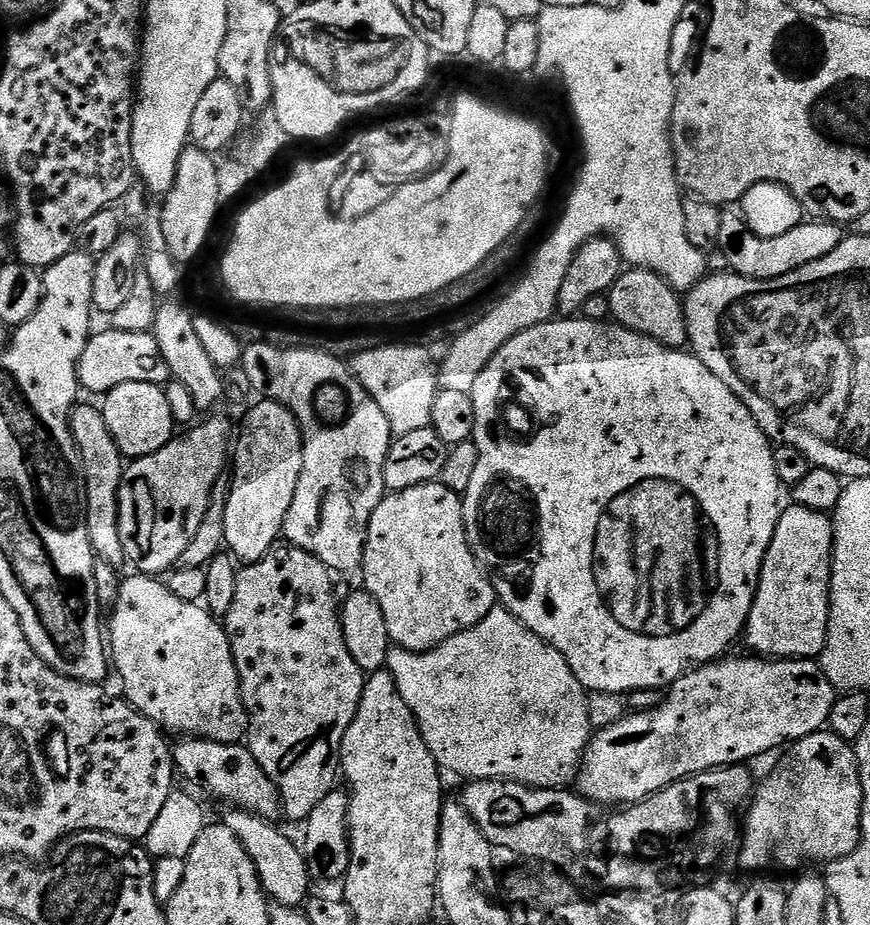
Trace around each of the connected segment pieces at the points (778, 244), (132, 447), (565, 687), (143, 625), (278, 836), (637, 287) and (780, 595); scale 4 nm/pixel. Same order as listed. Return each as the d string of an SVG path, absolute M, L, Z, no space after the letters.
M724 210L721 211L720 217L722 226L718 252L725 256L729 269L737 276L755 280L780 278L782 274L790 274L810 262L816 262L818 258L826 258L826 254L830 254L830 250L839 246L840 241L846 236L845 229L841 225L812 218L794 226L786 234L774 238L762 238L749 231L742 215L736 212L734 214L732 210Z
M126 382L110 389L102 401L106 426L121 456L125 458L149 456L162 450L162 446L166 446L174 438L172 428L177 427L177 422L170 414L170 405L166 402L163 387L152 385L150 382Z
M357 590L357 592L350 593L345 600L343 597L340 621L346 638L346 650L350 650L354 662L358 662L358 666L364 673L371 674L381 671L386 665L386 670L398 686L398 694L402 694L402 698L406 698L406 706L410 706L410 710L414 714L416 725L426 742L426 746L430 746L430 754L434 754L437 764L445 773L453 772L456 776L464 776L465 781L513 780L516 784L526 784L529 788L563 789L575 781L580 761L584 758L584 751L587 750L588 742L591 740L594 731L588 713L588 692L582 686L582 682L578 682L574 670L570 670L566 658L562 658L562 654L558 654L558 650L554 650L554 646L550 646L542 638L538 638L538 634L530 631L515 614L508 611L507 607L492 608L490 614L486 614L486 618L482 618L482 622L446 638L446 642L442 642L425 652L411 652L405 648L390 647L388 631L386 630L386 617L382 614L382 606L378 606L378 602L369 592Z
M132 574L132 577L121 579L118 598L115 604L111 605L112 617L106 620L106 640L110 645L110 660L114 665L114 672L120 675L120 680L124 683L123 695L129 704L136 708L146 718L150 718L165 733L184 732L185 737L199 738L201 740L213 740L223 744L238 744L247 737L248 734L248 711L244 709L242 694L240 693L240 683L238 682L238 670L234 666L234 658L230 650L228 633L224 631L224 625L217 617L208 611L207 607L200 602L182 602L175 594L170 594L167 583L163 579L146 576L143 574Z
M243 810L229 811L228 817L223 817L225 824L242 842L246 854L250 854L250 862L254 862L254 870L260 879L260 887L264 889L264 895L269 901L281 904L287 908L300 908L310 895L310 877L308 864L304 860L304 854L299 843L296 844L277 825L270 820L264 820L253 812Z
M629 267L621 271L620 277L616 279L614 286L608 289L606 295L612 311L611 319L620 327L657 340L667 348L684 350L689 347L681 293L668 285L657 272Z
M788 506L781 511L746 625L746 640L761 658L819 657L828 633L832 589L832 520L823 512Z

